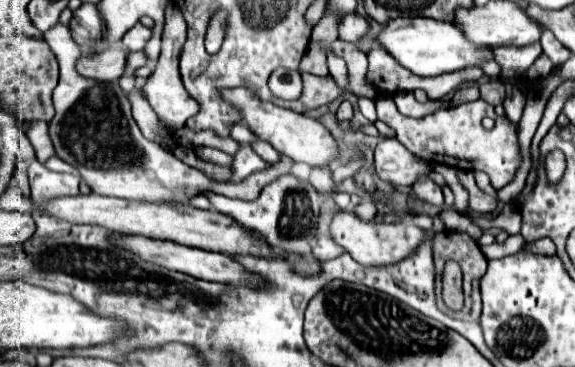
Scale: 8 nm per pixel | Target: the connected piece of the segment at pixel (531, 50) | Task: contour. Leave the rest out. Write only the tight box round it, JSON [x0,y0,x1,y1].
[493,44,541,78]

